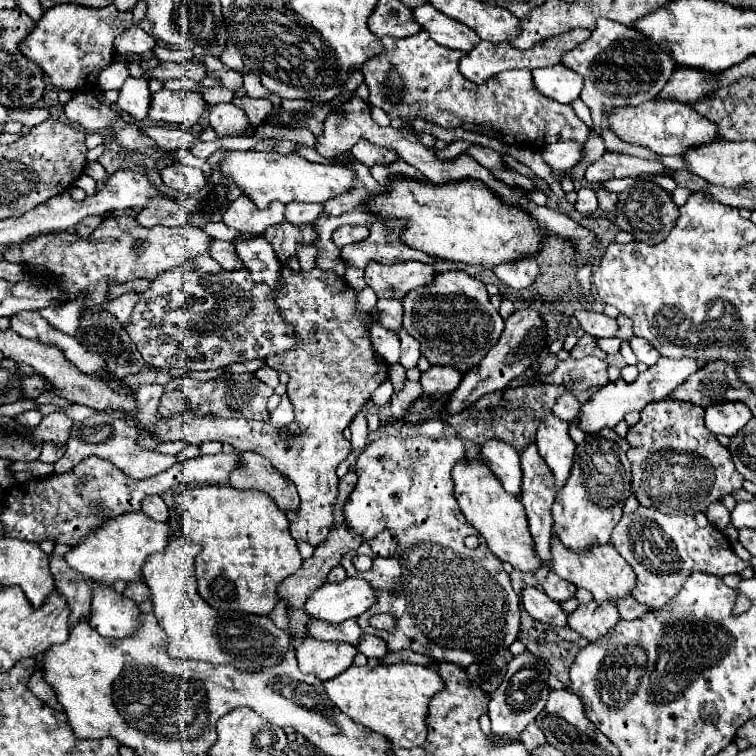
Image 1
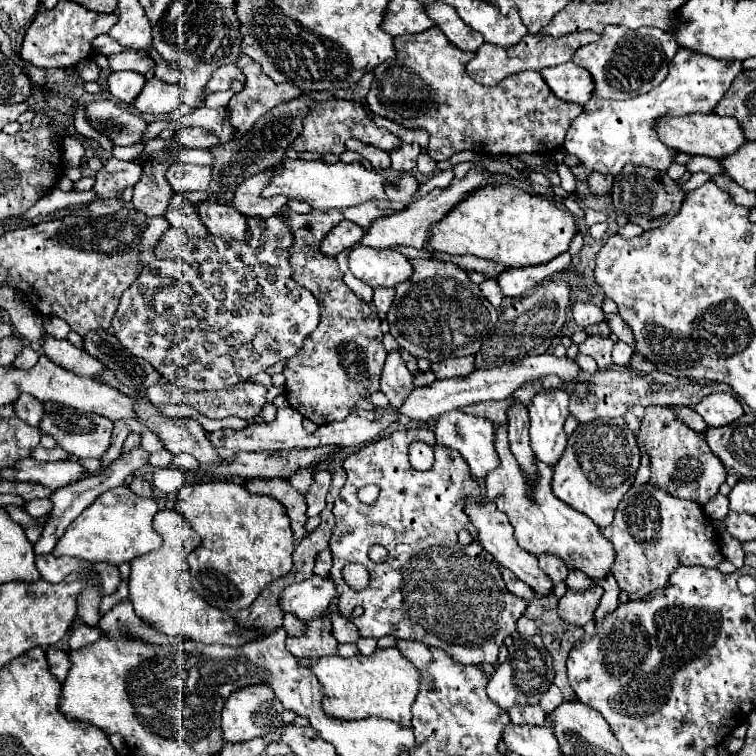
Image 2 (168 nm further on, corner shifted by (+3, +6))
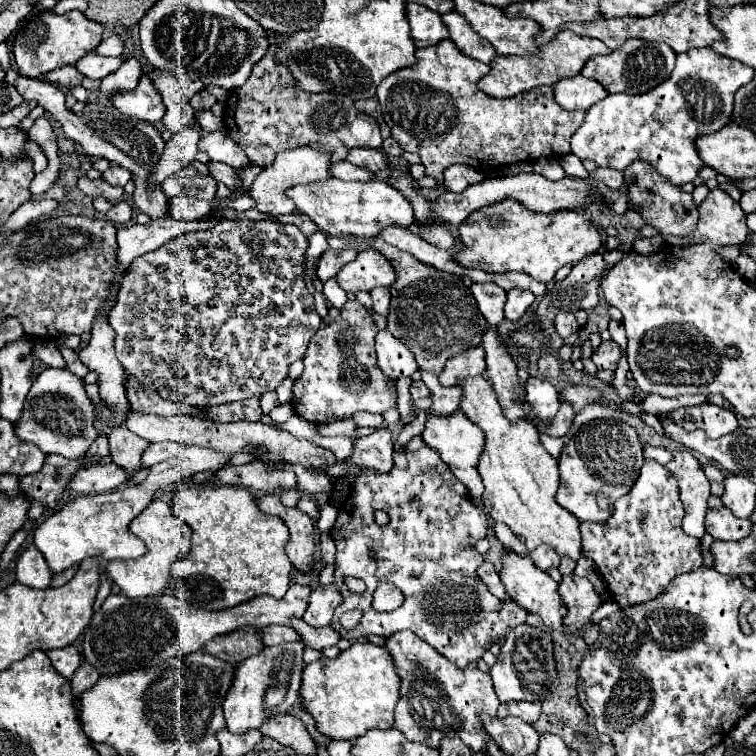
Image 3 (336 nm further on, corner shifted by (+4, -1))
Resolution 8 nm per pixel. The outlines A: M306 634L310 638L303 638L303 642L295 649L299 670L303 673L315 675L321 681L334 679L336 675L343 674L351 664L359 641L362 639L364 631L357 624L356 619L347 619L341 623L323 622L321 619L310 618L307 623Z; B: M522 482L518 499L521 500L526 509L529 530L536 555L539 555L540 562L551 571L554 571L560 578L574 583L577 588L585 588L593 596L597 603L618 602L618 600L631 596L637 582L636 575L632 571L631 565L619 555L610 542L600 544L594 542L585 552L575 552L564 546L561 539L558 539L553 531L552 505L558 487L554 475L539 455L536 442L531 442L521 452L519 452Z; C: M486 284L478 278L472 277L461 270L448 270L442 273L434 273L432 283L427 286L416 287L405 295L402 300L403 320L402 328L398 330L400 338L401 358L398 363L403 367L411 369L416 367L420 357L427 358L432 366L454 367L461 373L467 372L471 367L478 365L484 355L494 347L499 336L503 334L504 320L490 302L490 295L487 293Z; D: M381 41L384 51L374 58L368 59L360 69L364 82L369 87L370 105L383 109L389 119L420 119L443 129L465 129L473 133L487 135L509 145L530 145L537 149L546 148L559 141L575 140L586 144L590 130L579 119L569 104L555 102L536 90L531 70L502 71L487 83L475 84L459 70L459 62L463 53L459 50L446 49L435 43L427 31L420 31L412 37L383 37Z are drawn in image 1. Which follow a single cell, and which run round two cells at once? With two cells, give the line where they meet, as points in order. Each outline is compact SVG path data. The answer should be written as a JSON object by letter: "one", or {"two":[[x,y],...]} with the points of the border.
{"A":{"two":[[310,638],[349,642],[355,646]]},"B":{"two":[[553,531],[550,535],[550,567]]},"C":{"two":[[401,328],[404,328],[419,343],[421,355]]},"D":"one"}

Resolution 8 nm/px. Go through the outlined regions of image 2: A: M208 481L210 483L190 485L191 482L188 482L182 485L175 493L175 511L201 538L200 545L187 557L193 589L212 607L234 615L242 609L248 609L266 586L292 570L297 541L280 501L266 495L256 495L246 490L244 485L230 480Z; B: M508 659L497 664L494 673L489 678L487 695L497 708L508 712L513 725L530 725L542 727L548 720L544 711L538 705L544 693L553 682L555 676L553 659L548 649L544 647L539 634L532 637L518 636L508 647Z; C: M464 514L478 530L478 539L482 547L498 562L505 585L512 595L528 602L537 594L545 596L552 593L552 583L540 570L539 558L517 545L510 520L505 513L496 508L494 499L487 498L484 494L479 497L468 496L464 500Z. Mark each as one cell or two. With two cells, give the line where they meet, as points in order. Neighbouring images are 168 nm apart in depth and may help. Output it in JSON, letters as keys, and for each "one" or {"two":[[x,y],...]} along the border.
{"A":"one","B":{"two":[[537,705],[522,704],[506,711]]},"C":{"two":[[501,568],[508,568],[536,594]]}}

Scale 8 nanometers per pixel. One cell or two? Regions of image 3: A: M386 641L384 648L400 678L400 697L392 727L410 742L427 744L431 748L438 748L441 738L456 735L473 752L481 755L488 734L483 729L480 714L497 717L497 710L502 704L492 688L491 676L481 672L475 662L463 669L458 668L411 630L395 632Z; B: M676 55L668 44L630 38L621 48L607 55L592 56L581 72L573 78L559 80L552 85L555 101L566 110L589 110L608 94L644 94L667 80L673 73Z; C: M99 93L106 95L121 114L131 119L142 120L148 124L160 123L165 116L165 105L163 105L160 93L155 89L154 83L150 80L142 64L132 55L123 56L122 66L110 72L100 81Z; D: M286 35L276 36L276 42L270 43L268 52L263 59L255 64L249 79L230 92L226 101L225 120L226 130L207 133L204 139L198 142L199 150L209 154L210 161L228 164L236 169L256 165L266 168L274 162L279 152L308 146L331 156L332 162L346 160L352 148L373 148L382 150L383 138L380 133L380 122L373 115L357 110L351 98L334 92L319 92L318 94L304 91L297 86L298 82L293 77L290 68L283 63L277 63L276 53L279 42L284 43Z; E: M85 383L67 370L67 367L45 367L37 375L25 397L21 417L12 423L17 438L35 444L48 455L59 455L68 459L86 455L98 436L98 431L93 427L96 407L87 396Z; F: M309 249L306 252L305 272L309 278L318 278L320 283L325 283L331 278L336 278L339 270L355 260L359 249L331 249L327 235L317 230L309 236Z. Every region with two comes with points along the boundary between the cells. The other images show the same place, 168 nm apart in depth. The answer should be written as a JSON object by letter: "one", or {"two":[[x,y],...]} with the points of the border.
{"A":"one","B":{"two":[[580,74],[596,79],[608,93]]},"C":{"two":[[144,71],[131,89],[114,91],[108,97]]},"D":{"two":[[226,130],[227,134],[254,164]]},"E":"one","F":{"two":[[330,249],[316,263],[316,277]]}}

